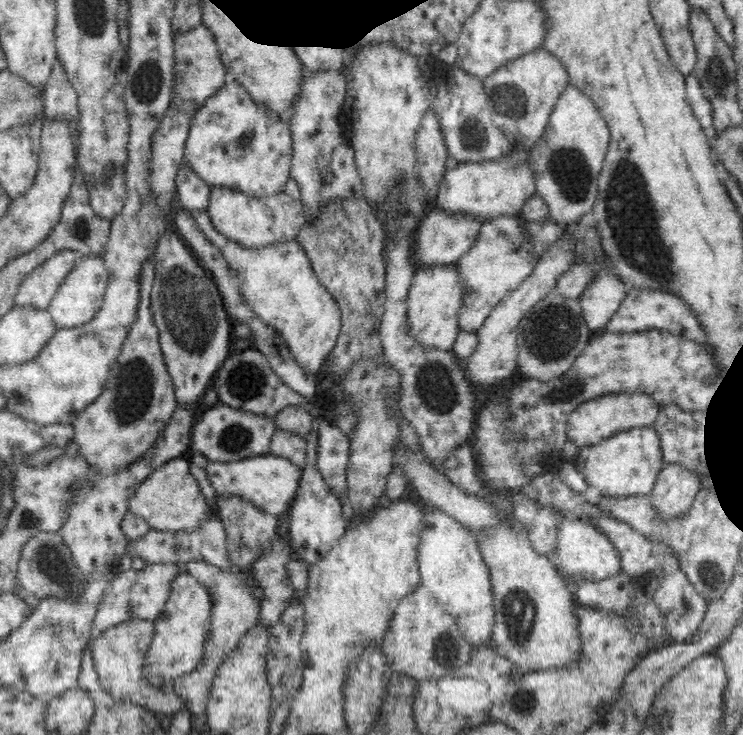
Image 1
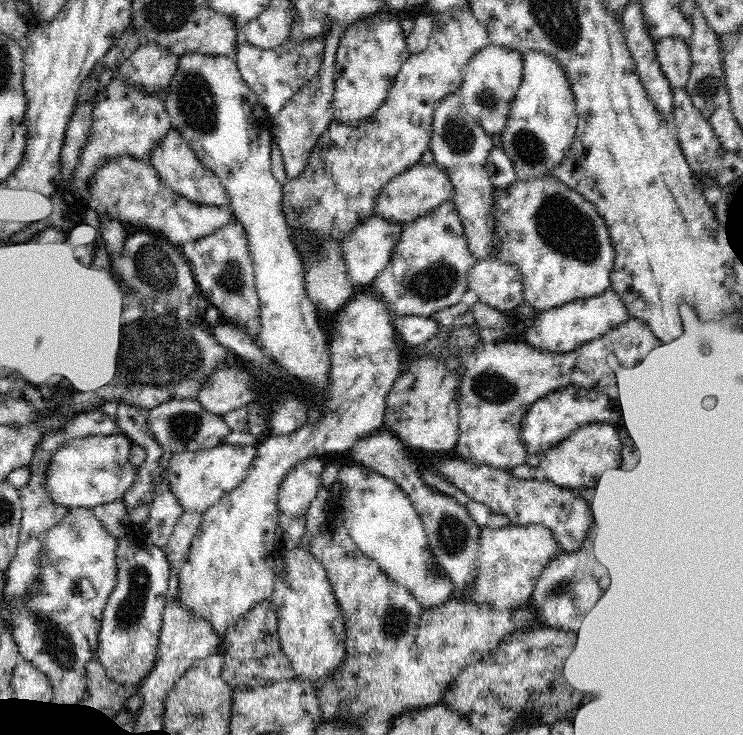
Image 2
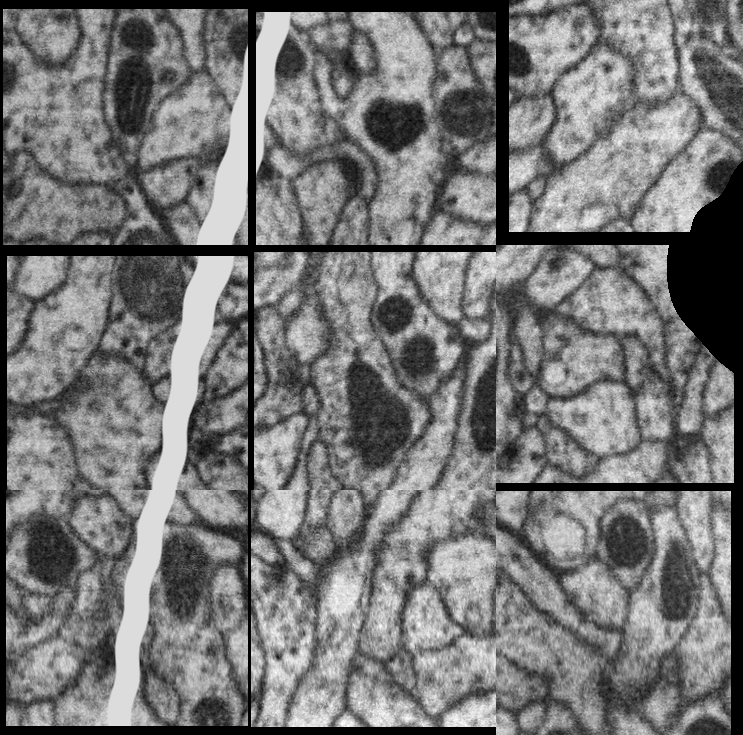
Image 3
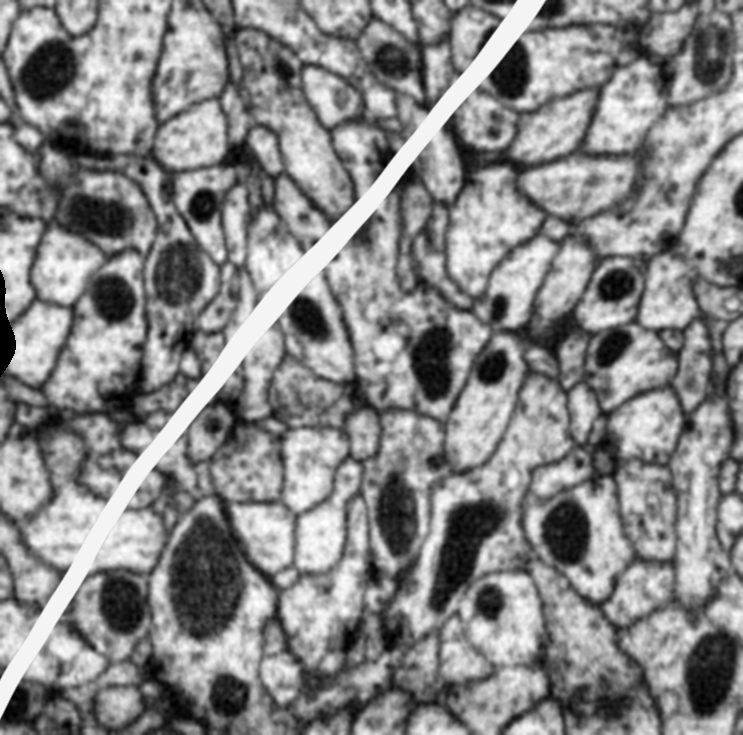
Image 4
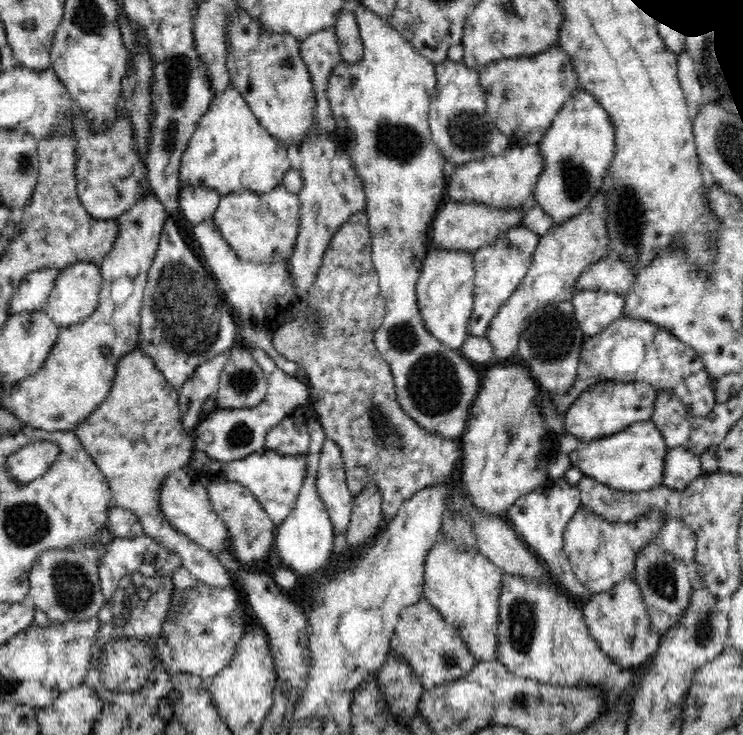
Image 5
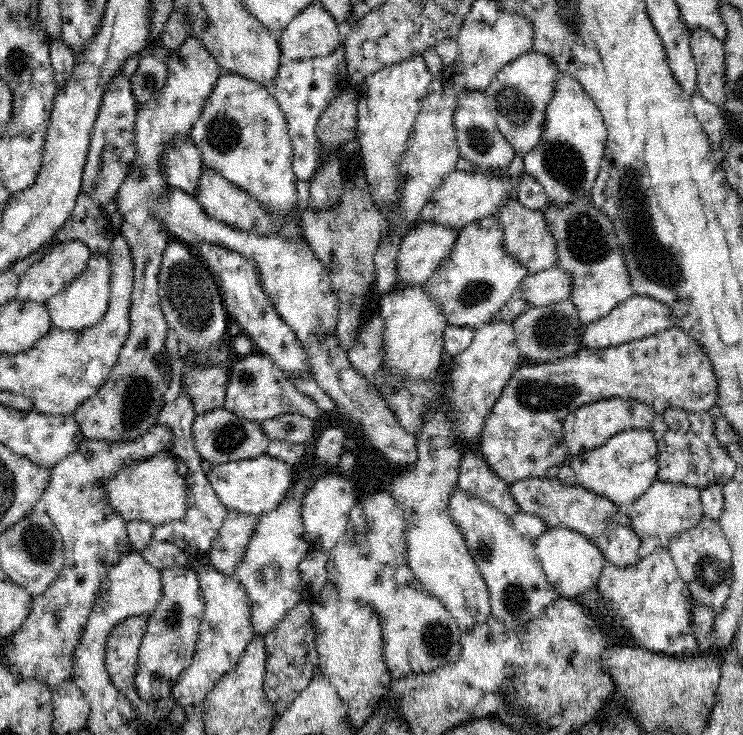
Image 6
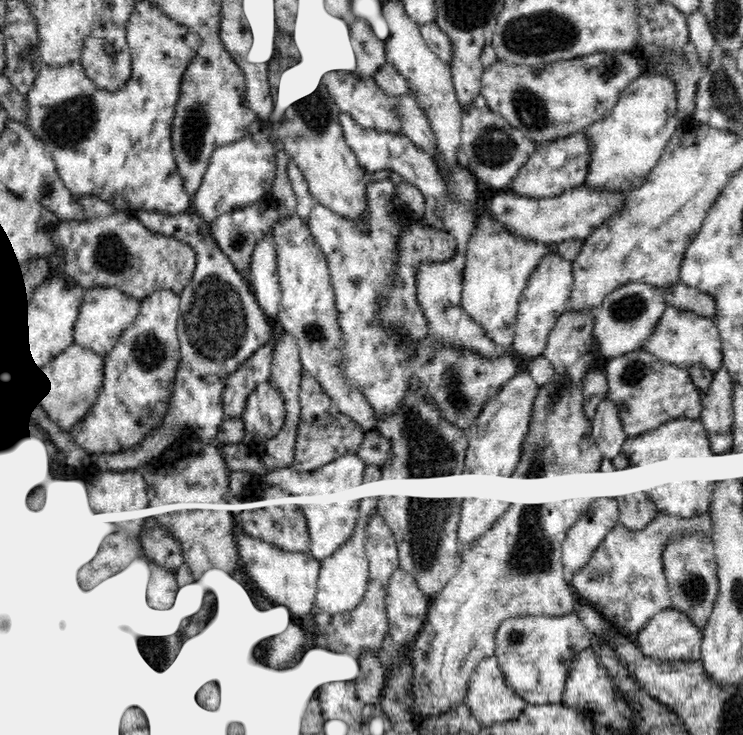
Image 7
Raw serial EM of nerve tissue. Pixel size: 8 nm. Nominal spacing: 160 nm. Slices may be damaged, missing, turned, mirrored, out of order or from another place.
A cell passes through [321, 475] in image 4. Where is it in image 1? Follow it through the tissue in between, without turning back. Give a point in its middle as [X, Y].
[271, 482]

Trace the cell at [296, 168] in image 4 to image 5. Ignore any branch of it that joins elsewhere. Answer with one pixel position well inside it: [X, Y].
[267, 69]

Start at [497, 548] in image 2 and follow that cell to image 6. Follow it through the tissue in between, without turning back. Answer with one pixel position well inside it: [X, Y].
[573, 562]

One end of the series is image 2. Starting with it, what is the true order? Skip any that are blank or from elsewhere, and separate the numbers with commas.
2, 6, 1, 5, 3, 7, 4

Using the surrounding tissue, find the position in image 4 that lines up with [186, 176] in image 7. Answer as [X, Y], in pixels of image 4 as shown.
[155, 129]

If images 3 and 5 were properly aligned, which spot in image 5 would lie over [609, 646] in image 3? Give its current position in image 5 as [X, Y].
[634, 673]

